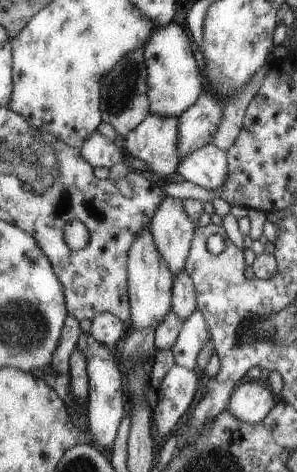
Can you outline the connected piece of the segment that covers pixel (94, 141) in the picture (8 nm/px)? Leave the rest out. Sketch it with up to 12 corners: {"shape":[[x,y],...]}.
{"shape":[[97,131],[86,138],[81,156],[94,168],[125,158],[112,138]]}

